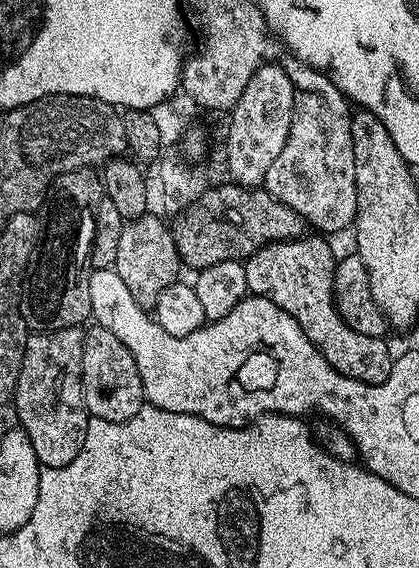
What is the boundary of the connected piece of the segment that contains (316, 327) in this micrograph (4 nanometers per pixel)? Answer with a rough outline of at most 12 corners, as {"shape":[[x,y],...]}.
{"shape":[[304,235],[247,258],[264,297],[341,375],[385,380],[393,352],[353,331],[333,295],[336,254]]}

